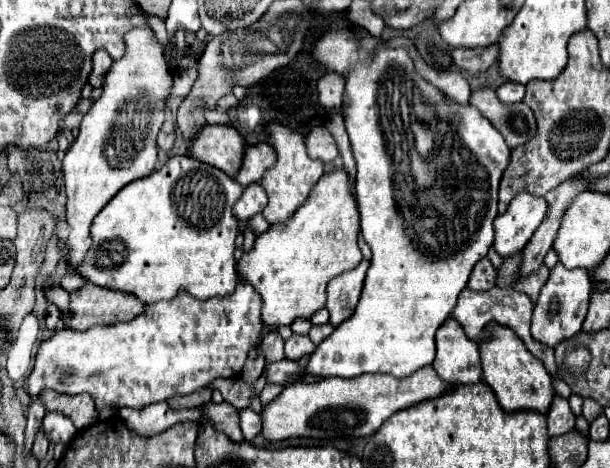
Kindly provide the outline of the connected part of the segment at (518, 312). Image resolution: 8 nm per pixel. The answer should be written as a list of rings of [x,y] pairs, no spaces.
[[[465,288],[465,290],[461,292],[461,296],[459,296],[459,302],[457,302],[455,310],[453,310],[453,318],[459,320],[459,324],[463,326],[465,334],[467,334],[471,340],[475,340],[475,342],[487,340],[487,326],[489,326],[491,322],[495,322],[495,324],[499,324],[499,326],[507,326],[507,328],[511,328],[511,330],[523,340],[523,344],[527,346],[527,350],[529,350],[537,360],[541,360],[541,362],[545,364],[545,368],[547,368],[553,376],[561,378],[561,374],[559,374],[559,370],[557,370],[557,364],[555,364],[553,350],[547,348],[547,346],[543,346],[543,344],[539,344],[537,340],[533,340],[533,336],[531,336],[531,332],[529,332],[531,314],[533,314],[533,302],[531,302],[531,298],[529,298],[527,294],[523,294],[523,292],[513,290],[513,288],[493,288],[493,290],[489,290],[489,292],[471,292],[469,288]]]

